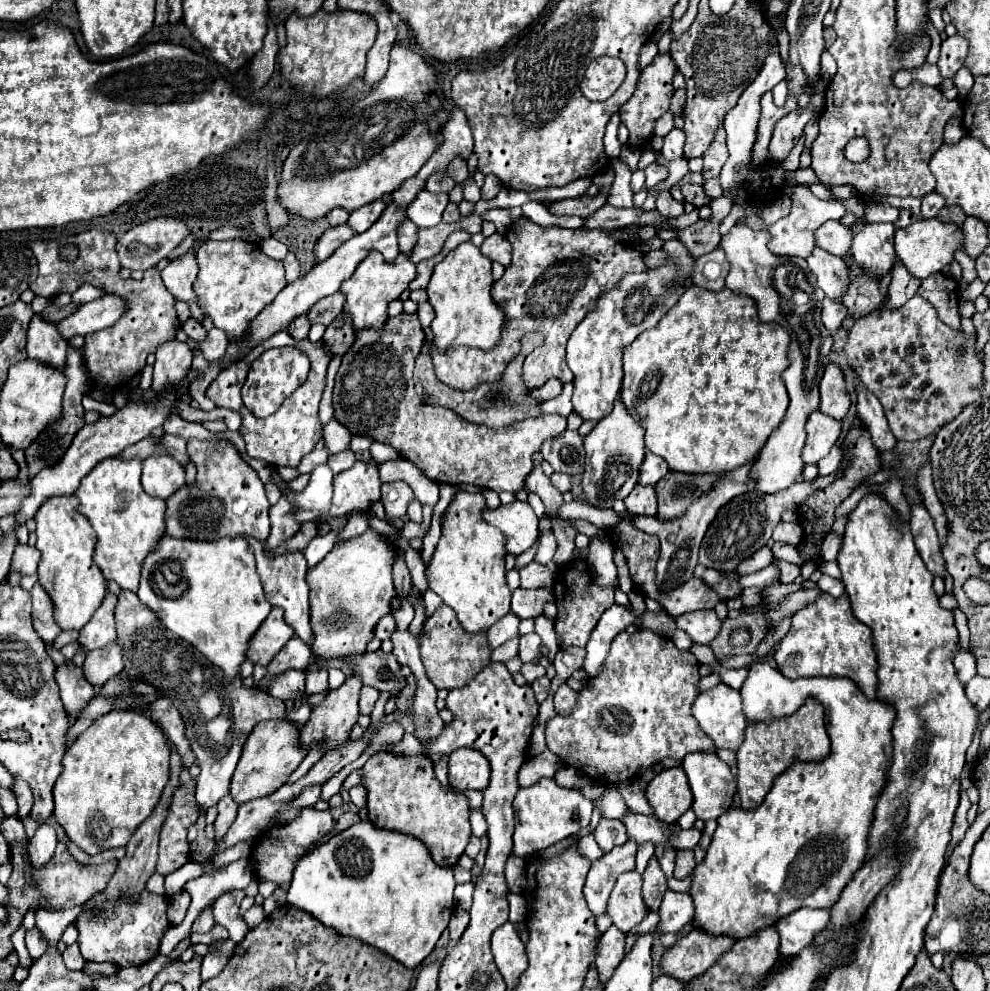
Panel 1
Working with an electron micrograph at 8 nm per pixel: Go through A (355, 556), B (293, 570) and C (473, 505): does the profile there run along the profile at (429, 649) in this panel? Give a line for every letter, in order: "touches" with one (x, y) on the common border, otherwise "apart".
A: apart
B: apart
C: touches (459, 622)

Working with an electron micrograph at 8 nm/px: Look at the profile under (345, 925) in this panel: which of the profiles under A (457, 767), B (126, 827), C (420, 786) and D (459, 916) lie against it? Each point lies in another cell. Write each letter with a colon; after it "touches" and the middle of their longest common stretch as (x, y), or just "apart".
A: apart
B: apart
C: touches (412, 836)
D: touches (450, 917)

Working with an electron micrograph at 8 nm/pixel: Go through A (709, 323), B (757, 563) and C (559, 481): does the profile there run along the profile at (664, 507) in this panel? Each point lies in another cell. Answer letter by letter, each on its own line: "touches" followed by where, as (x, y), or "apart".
A: touches (696, 472)
B: apart
C: apart

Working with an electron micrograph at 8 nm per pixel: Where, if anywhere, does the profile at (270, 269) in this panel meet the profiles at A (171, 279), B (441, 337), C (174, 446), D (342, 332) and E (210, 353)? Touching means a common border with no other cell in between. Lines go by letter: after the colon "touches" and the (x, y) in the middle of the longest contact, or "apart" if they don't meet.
A: touches (195, 278)
B: apart
C: apart
D: apart
E: touches (222, 330)

